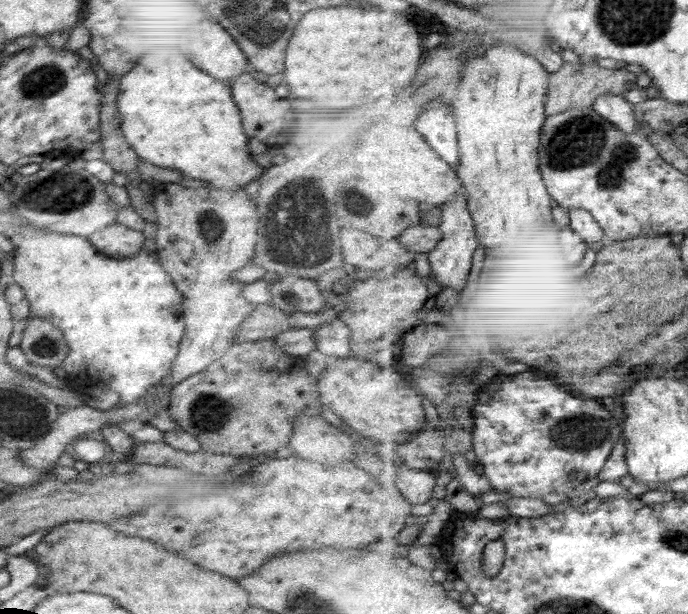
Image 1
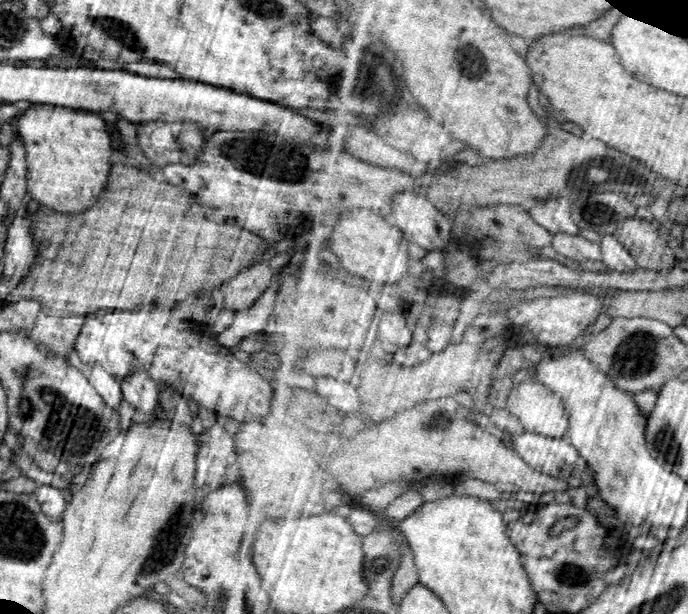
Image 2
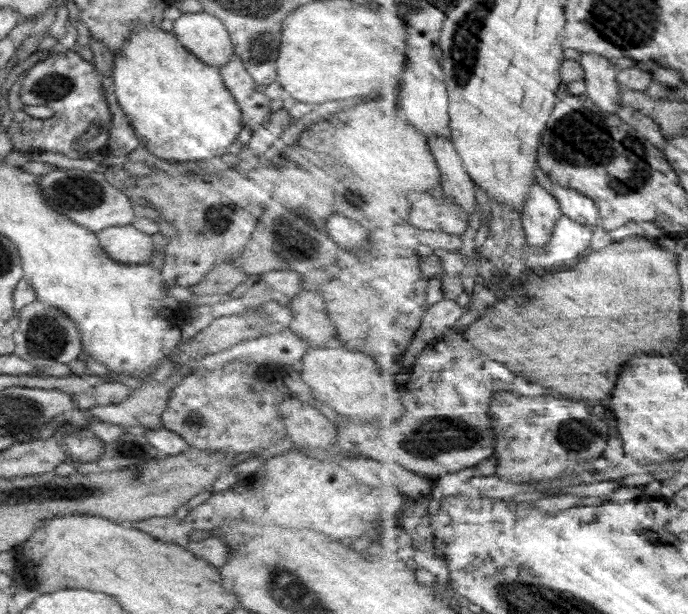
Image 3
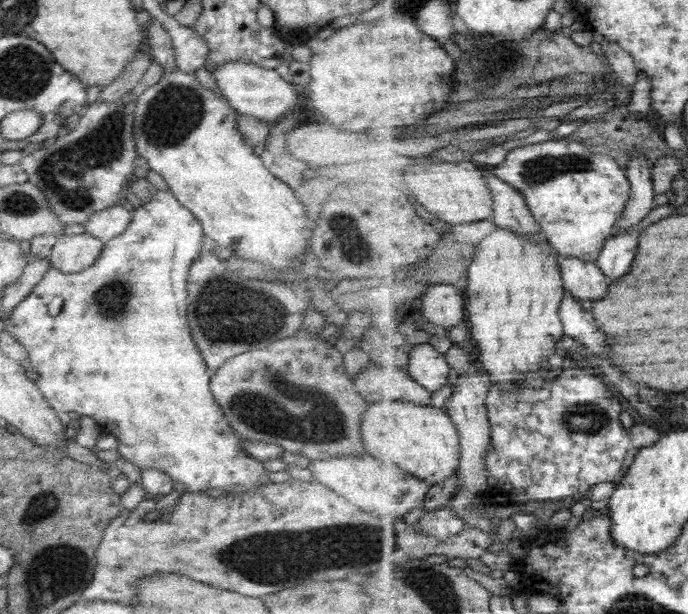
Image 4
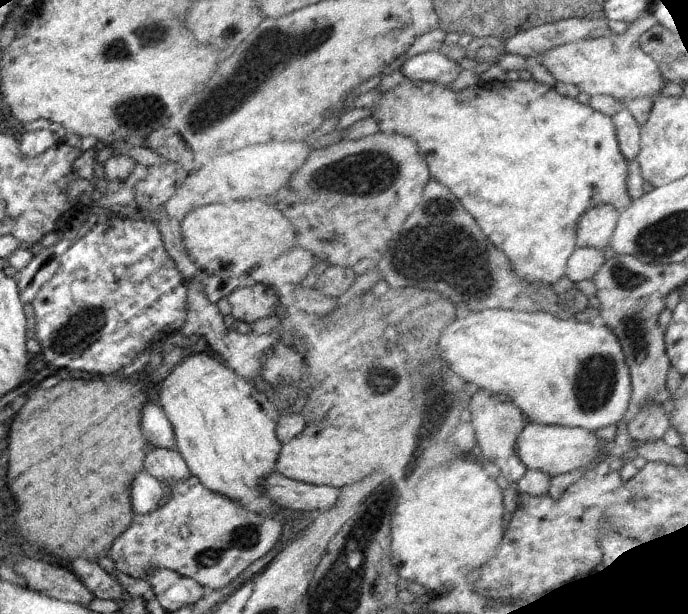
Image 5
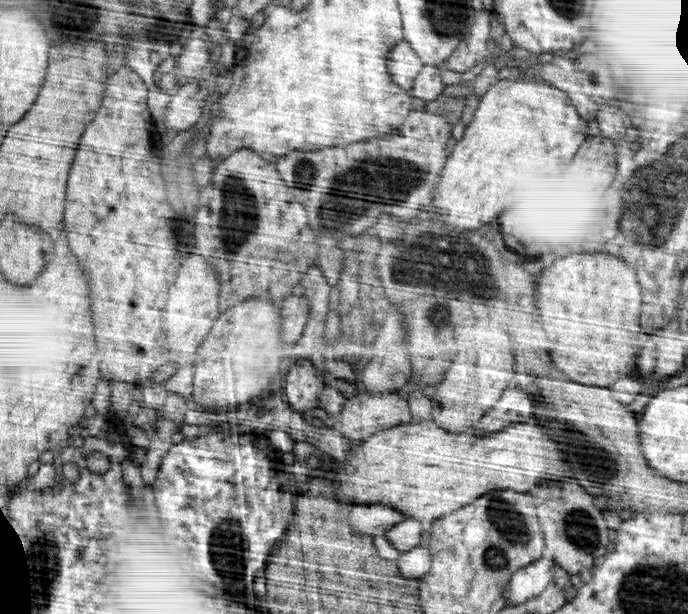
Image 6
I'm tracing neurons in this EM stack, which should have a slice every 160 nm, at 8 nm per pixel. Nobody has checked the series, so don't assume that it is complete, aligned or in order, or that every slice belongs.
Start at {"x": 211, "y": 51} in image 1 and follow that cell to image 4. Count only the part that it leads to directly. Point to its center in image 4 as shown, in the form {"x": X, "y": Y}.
{"x": 262, "y": 94}

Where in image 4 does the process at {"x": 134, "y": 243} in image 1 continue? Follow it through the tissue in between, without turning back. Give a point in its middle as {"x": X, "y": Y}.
{"x": 70, "y": 253}

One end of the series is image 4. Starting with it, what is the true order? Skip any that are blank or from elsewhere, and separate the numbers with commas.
4, 5, 6, 1, 3, 2

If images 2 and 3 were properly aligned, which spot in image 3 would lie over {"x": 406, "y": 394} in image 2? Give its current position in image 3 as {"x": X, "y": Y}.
{"x": 265, "y": 235}

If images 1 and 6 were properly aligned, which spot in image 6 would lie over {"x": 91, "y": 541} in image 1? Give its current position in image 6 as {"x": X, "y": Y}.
{"x": 103, "y": 61}

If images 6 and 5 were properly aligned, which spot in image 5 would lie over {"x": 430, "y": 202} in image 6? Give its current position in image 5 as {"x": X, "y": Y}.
{"x": 477, "y": 330}

